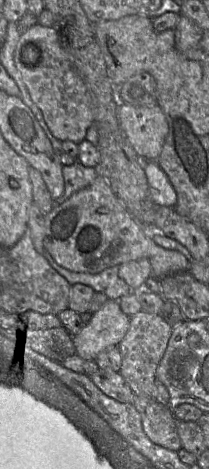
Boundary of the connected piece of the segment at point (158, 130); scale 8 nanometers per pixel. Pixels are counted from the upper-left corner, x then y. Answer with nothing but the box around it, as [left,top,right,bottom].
[118,103,168,161]

